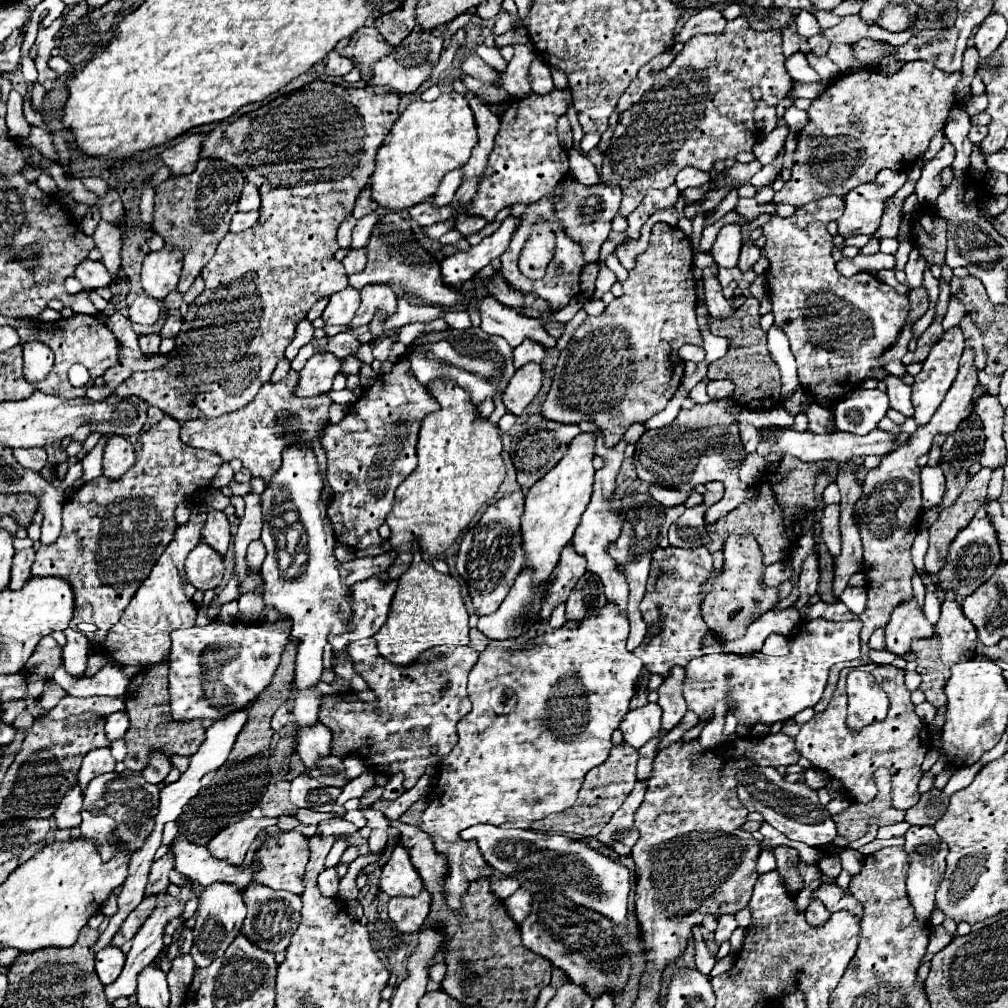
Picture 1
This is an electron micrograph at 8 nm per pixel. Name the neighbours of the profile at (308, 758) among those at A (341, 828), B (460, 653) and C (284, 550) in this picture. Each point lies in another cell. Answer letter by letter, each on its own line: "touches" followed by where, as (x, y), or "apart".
A: apart
B: touches (329, 731)
C: touches (299, 730)

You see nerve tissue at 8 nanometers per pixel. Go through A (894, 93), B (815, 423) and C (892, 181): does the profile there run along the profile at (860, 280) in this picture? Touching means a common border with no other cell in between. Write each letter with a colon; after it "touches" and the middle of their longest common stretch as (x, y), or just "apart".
A: touches (821, 198)
B: touches (822, 406)
C: touches (843, 210)

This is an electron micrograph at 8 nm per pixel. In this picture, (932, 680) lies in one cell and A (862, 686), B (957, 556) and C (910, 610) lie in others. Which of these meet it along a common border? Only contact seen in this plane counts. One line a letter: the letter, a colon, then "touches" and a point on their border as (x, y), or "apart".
A: apart
B: touches (954, 592)
C: touches (921, 638)

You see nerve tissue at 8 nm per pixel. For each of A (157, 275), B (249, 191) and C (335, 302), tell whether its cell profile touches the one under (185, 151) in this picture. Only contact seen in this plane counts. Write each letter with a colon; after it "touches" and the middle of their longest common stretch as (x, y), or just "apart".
A: apart
B: apart
C: apart

